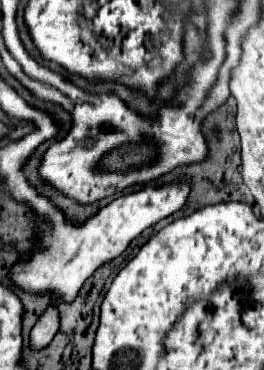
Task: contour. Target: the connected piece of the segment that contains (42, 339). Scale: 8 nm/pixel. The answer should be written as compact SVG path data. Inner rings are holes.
M52 303L52 307L40 317L40 321L34 325L34 329L30 333L30 349L32 351L40 351L40 349L48 347L58 331L58 311L54 305L56 303Z

